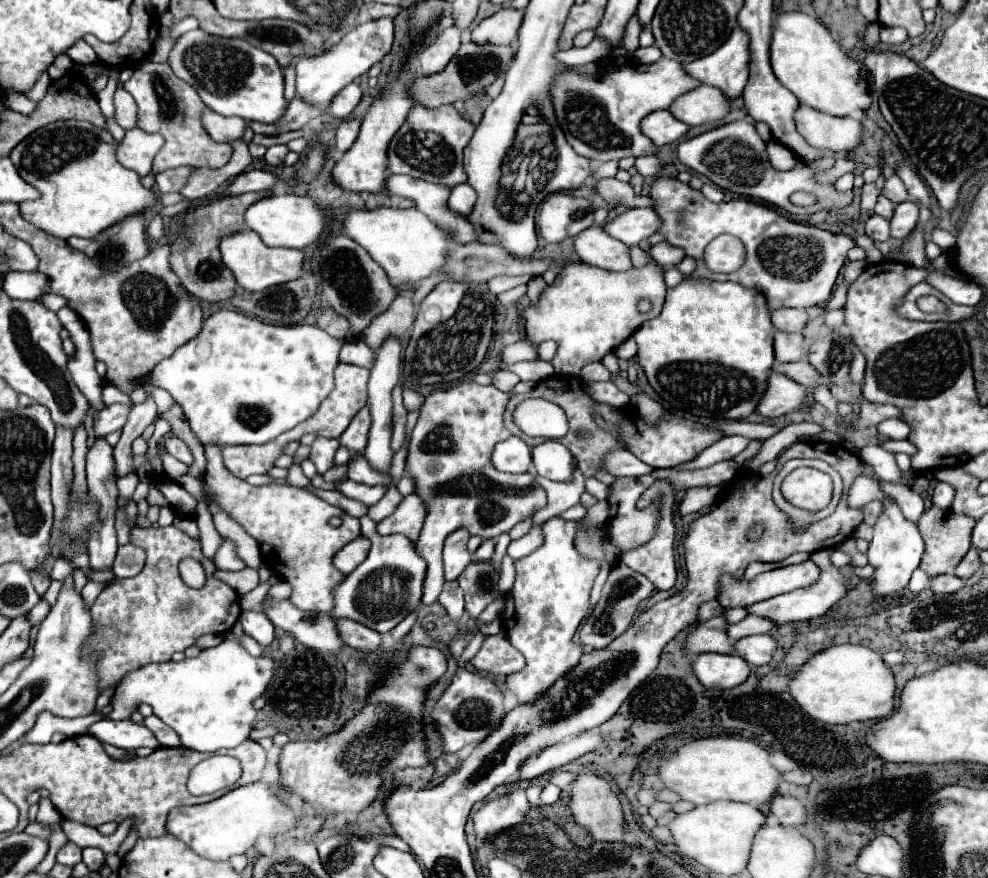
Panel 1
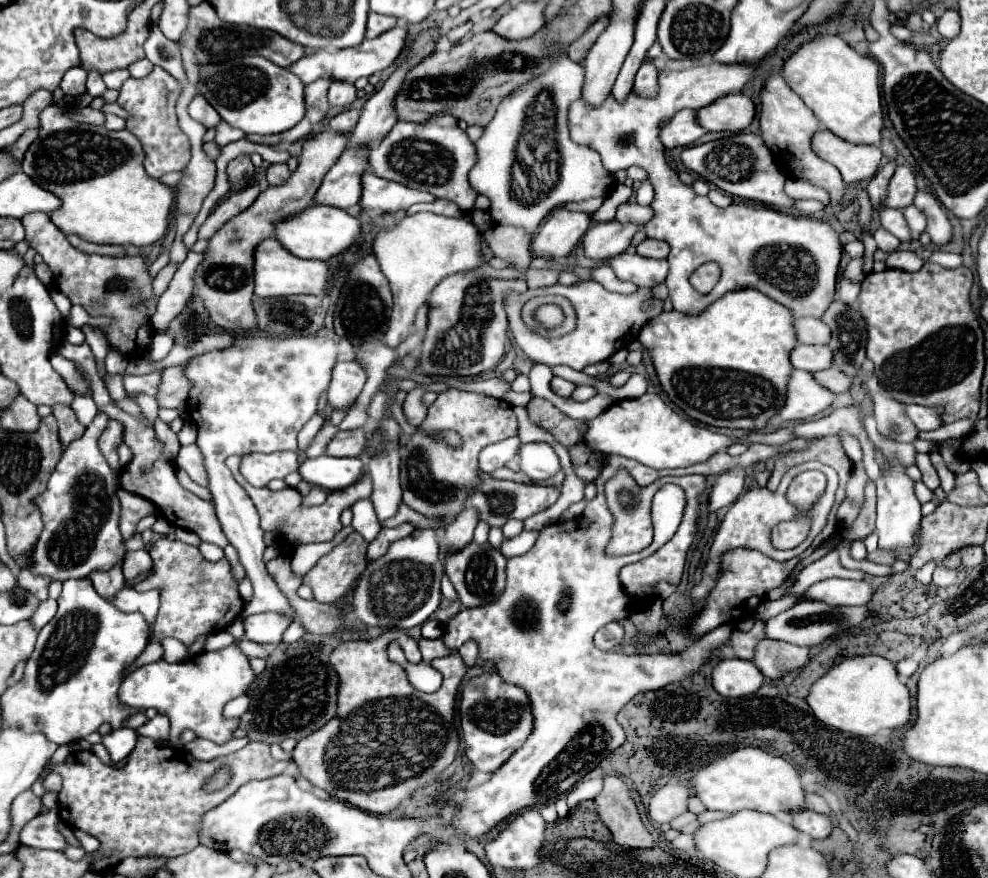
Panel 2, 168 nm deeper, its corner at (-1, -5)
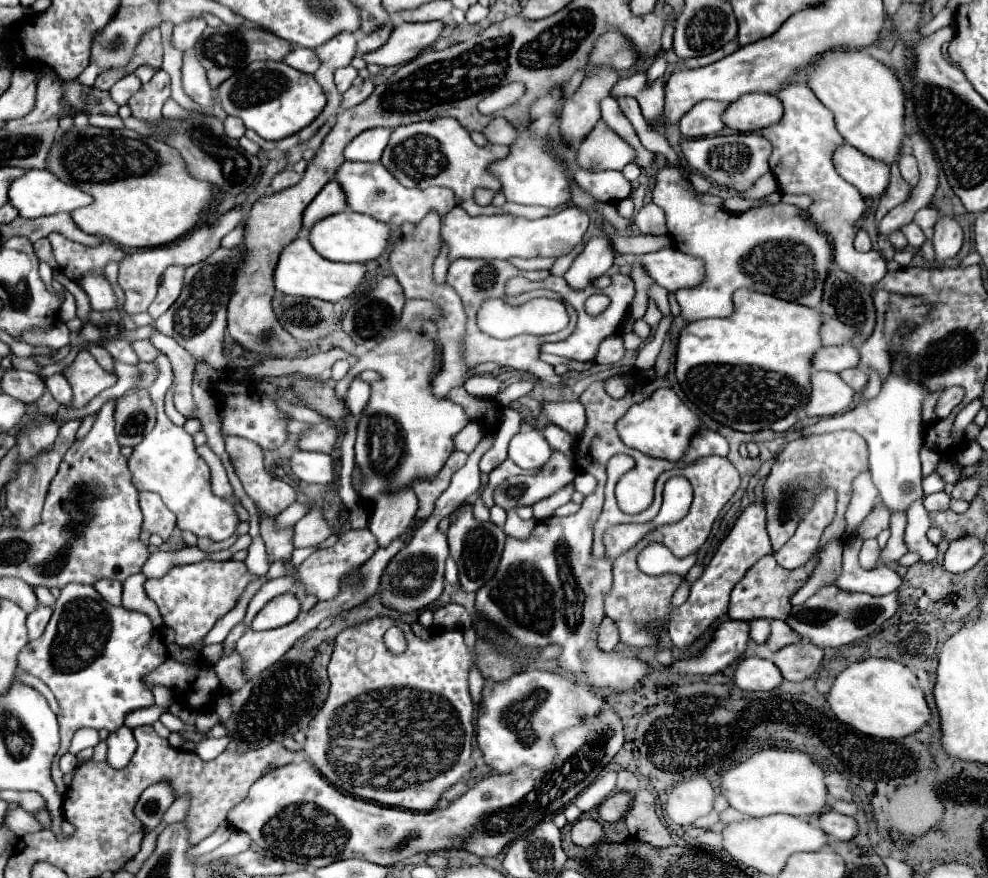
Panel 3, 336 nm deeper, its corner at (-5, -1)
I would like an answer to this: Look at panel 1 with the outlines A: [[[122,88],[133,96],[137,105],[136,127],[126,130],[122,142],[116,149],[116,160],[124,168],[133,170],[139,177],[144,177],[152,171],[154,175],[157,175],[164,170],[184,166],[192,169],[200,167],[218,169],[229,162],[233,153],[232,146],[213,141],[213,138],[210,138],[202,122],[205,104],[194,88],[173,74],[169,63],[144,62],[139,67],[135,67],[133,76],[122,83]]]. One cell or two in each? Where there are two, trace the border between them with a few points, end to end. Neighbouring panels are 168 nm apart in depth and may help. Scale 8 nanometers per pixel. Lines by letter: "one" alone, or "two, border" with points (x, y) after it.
A: two, border (135, 127), (149, 133), (157, 133), (163, 138), (161, 147), (152, 157), (152, 170)

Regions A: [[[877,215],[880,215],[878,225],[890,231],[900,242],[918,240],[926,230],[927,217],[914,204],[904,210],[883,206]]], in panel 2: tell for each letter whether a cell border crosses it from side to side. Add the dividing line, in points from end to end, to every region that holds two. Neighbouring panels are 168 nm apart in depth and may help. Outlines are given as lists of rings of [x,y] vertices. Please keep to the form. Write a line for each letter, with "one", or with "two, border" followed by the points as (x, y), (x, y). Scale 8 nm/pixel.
A: two, border (903, 210), (902, 213), (912, 239)

